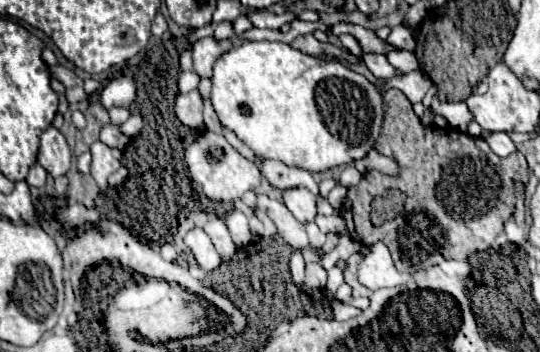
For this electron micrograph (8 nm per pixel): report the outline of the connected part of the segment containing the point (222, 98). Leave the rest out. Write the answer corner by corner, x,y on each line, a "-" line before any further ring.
245,41
243,45
225,51
213,67
211,83
209,99
223,127
231,129
263,159
279,159
311,173
327,171
335,165
347,165
363,157
369,149
373,149
373,143
381,133
383,97
371,81
351,71
341,61
305,55
287,43

